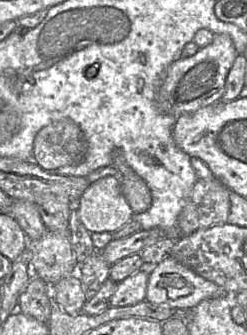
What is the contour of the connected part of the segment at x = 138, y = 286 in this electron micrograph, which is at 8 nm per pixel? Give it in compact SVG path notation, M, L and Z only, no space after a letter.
M149 267L140 269L123 281L117 283L115 293L110 299L110 307L135 305L146 299Z

